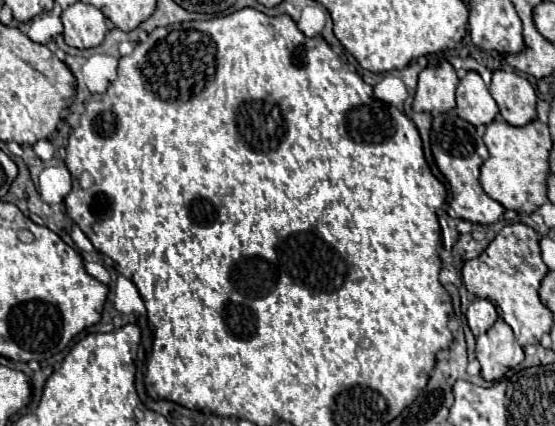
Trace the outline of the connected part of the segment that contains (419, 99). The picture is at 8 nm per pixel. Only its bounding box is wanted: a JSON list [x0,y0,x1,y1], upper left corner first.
[414,61,458,113]

